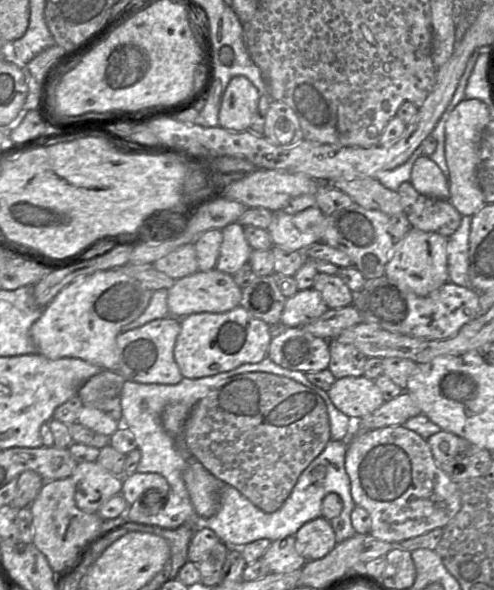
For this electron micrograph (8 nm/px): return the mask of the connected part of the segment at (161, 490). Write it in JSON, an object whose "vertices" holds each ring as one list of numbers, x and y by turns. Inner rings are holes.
{"vertices":[[134,473,124,477,122,482,121,495,128,505,132,505,140,497,150,496,147,500,151,503,159,502,153,496,160,496,166,499,170,492,167,480,157,473]]}

